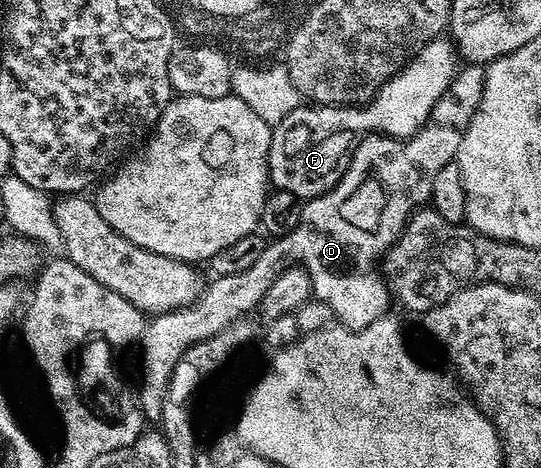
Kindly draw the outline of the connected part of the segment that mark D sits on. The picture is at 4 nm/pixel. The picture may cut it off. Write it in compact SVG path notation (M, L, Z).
M477 63L466 64L466 69L456 74L453 79L453 84L450 85L449 90L435 103L435 107L429 112L429 118L425 120L425 124L417 130L416 133L404 138L398 139L396 137L390 137L388 135L370 135L362 137L361 141L357 145L357 148L353 150L353 155L349 159L349 165L345 169L345 173L337 181L335 188L329 190L328 193L319 195L318 197L308 198L302 204L301 207L301 222L299 227L295 227L295 231L291 231L285 237L276 238L272 243L266 244L263 255L259 255L259 260L255 262L251 267L247 267L247 271L239 271L235 275L227 275L226 277L214 276L213 282L204 286L203 292L192 305L189 305L185 309L170 309L168 313L157 313L156 316L148 322L145 331L145 340L143 342L143 353L145 349L145 386L139 390L139 396L141 398L141 409L144 411L146 418L150 422L157 423L161 420L161 412L163 411L166 389L169 388L169 382L172 379L173 372L176 369L176 365L182 359L185 351L199 343L200 341L211 339L212 336L223 331L225 328L231 327L233 323L239 320L241 317L252 314L254 310L260 306L261 302L265 300L267 295L267 287L271 287L275 274L282 268L283 263L300 263L307 271L307 275L311 279L311 287L313 288L312 296L316 300L327 303L333 308L336 320L340 322L342 326L352 327L356 330L366 329L373 321L378 321L379 318L386 316L390 312L389 301L391 302L391 290L382 274L379 272L379 262L382 260L383 254L390 249L397 241L397 238L401 236L401 232L405 229L405 225L409 222L410 217L422 208L433 196L433 184L435 183L435 175L439 175L439 171L443 171L443 167L450 164L456 158L459 147L461 146L461 139L464 134L465 128L468 127L469 121L473 117L473 113L477 110L477 104L481 101L481 91L485 86L485 74L482 66Z

